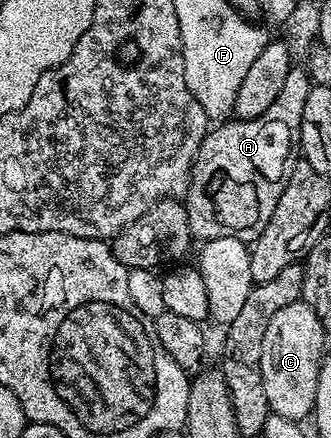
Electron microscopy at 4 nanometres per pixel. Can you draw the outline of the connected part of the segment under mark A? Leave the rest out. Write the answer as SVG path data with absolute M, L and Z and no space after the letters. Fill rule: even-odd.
M292 66L289 74L285 74L281 94L277 94L273 106L269 106L263 116L256 120L231 118L208 131L191 167L191 181L185 197L189 230L196 241L206 242L222 236L254 238L265 230L273 206L277 206L277 198L281 198L281 190L285 190L291 169L297 163L301 114L305 114L305 98L309 98L312 87L306 67Z

